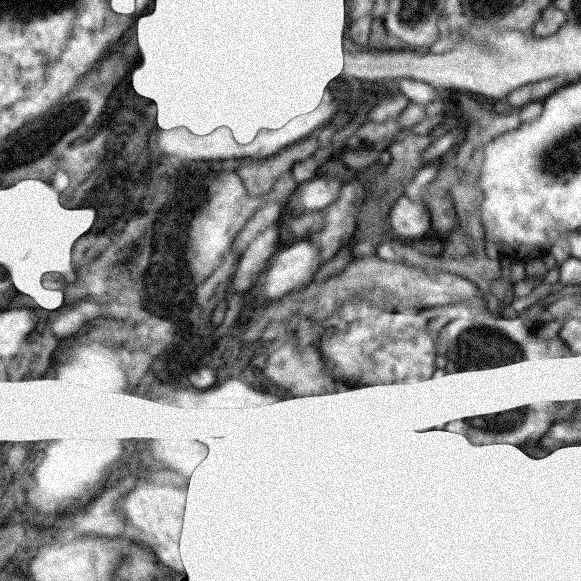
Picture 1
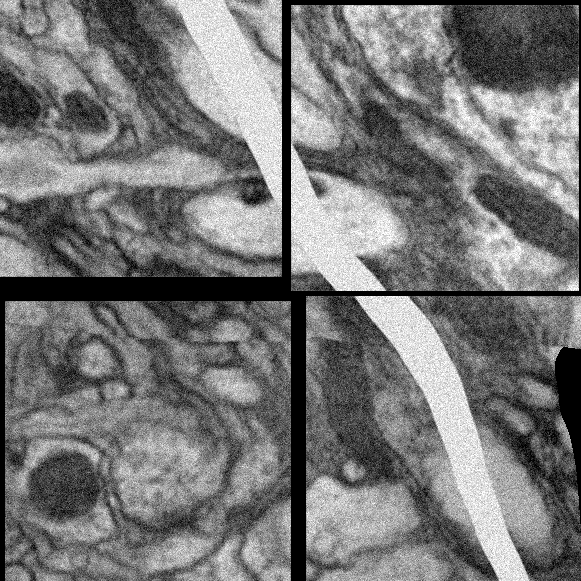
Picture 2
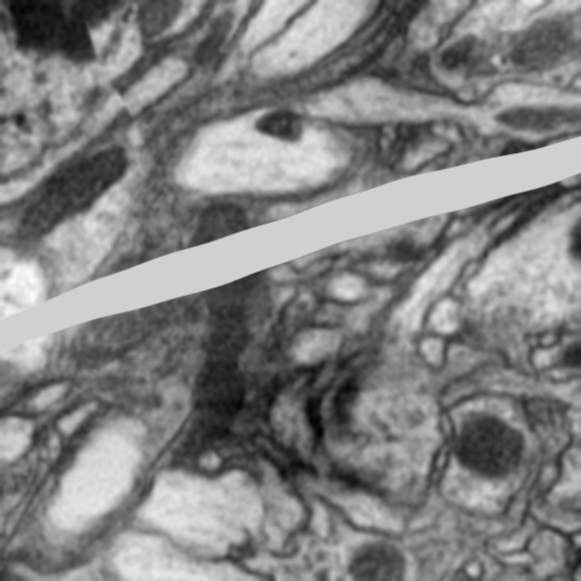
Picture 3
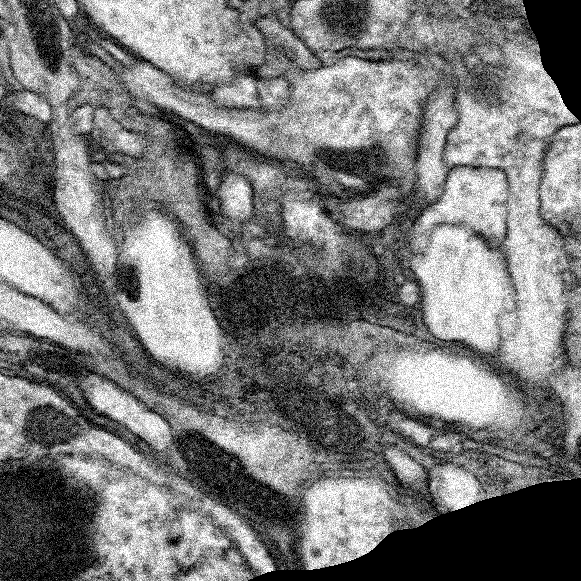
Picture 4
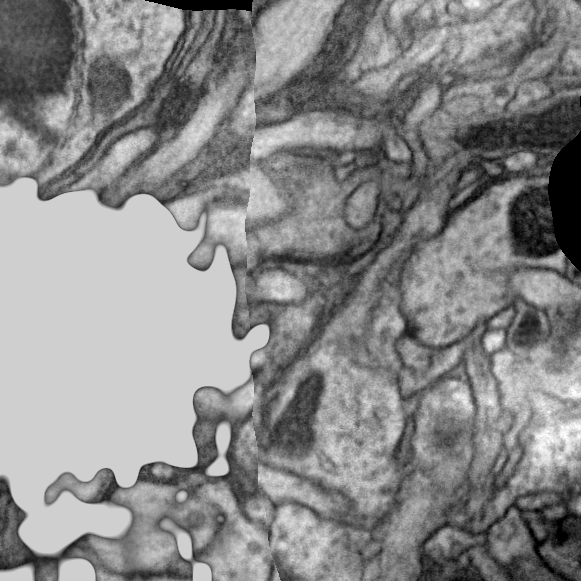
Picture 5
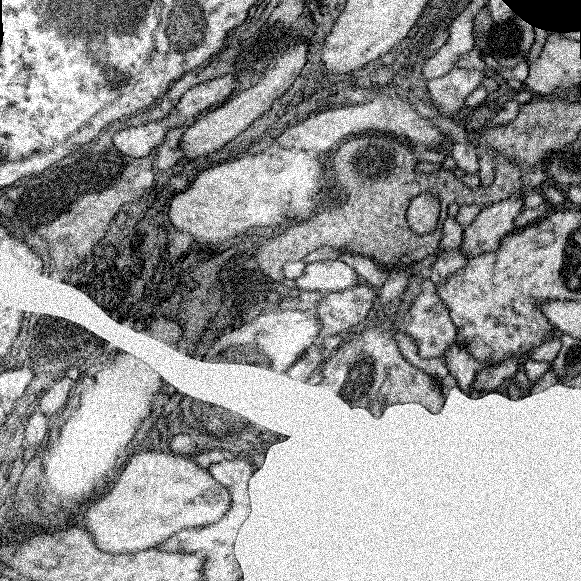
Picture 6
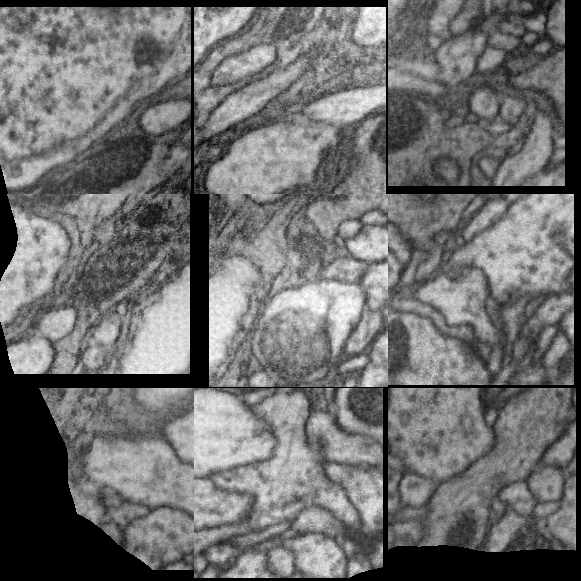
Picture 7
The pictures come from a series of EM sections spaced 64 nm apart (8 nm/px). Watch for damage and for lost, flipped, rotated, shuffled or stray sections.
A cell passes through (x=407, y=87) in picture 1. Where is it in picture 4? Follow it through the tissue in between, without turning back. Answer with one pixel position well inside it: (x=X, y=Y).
(x=82, y=115)

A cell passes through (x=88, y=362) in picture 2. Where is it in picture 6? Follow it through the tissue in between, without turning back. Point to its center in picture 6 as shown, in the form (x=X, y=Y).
(x=430, y=326)

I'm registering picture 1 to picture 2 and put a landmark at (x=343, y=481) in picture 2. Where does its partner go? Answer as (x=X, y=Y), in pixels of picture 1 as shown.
(x=213, y=386)

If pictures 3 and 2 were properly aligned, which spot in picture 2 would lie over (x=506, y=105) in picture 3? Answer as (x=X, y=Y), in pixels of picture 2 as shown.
(x=47, y=160)

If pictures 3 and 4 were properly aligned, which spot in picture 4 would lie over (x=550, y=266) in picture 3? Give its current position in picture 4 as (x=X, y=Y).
(x=152, y=4)

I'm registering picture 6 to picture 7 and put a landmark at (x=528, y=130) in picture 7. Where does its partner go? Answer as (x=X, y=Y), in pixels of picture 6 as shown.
(x=504, y=185)

